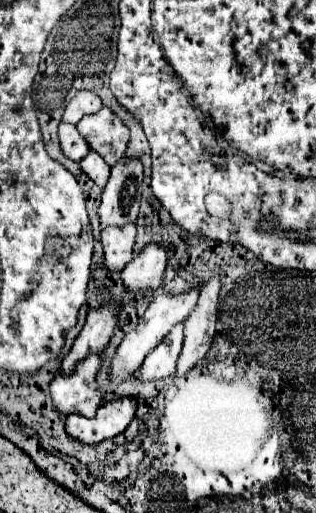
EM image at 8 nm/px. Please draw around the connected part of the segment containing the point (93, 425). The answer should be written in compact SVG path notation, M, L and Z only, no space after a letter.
M123 397L119 401L101 405L93 419L85 419L81 415L69 415L65 421L65 429L69 437L75 437L75 441L83 441L85 445L101 443L105 439L123 433L131 423L131 419L135 417L135 409L137 401Z

